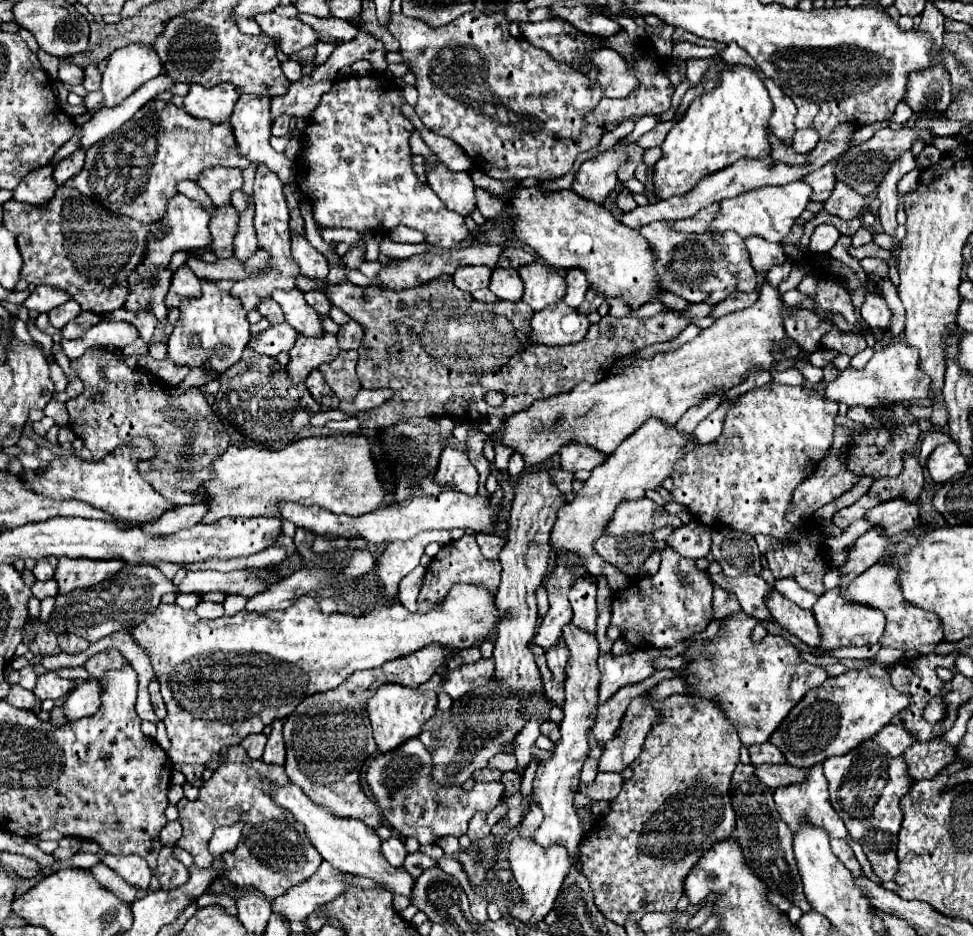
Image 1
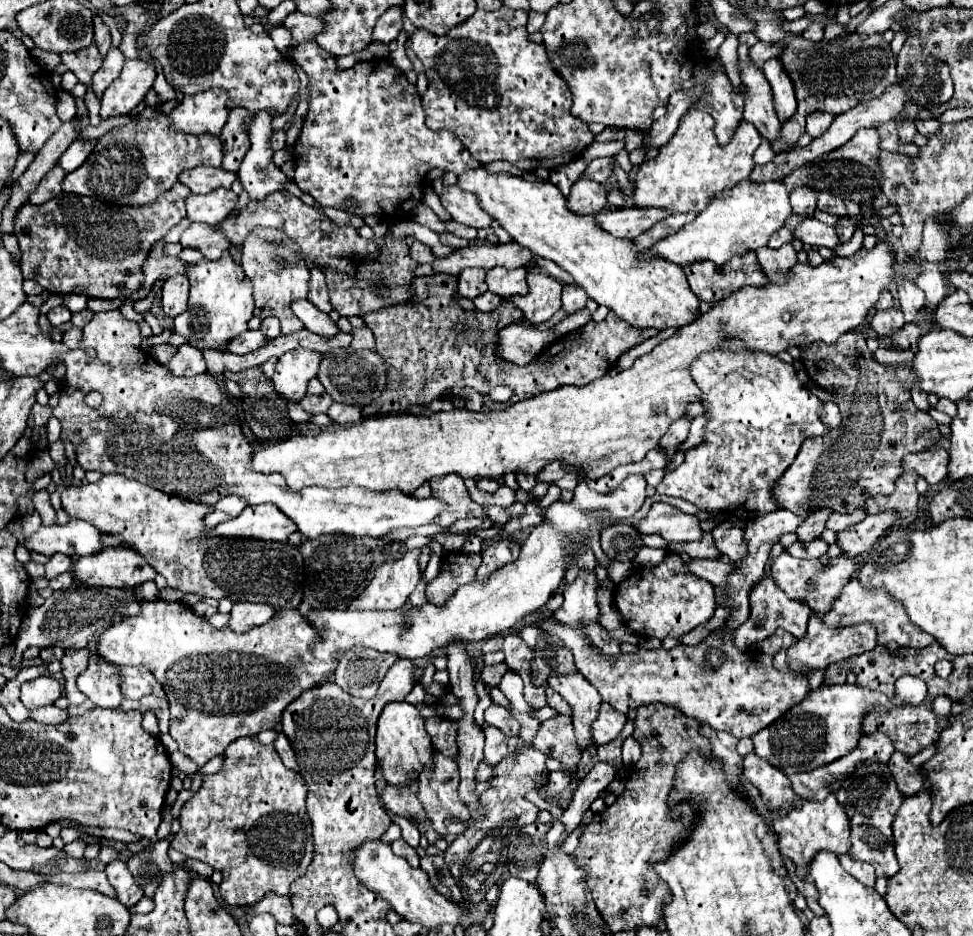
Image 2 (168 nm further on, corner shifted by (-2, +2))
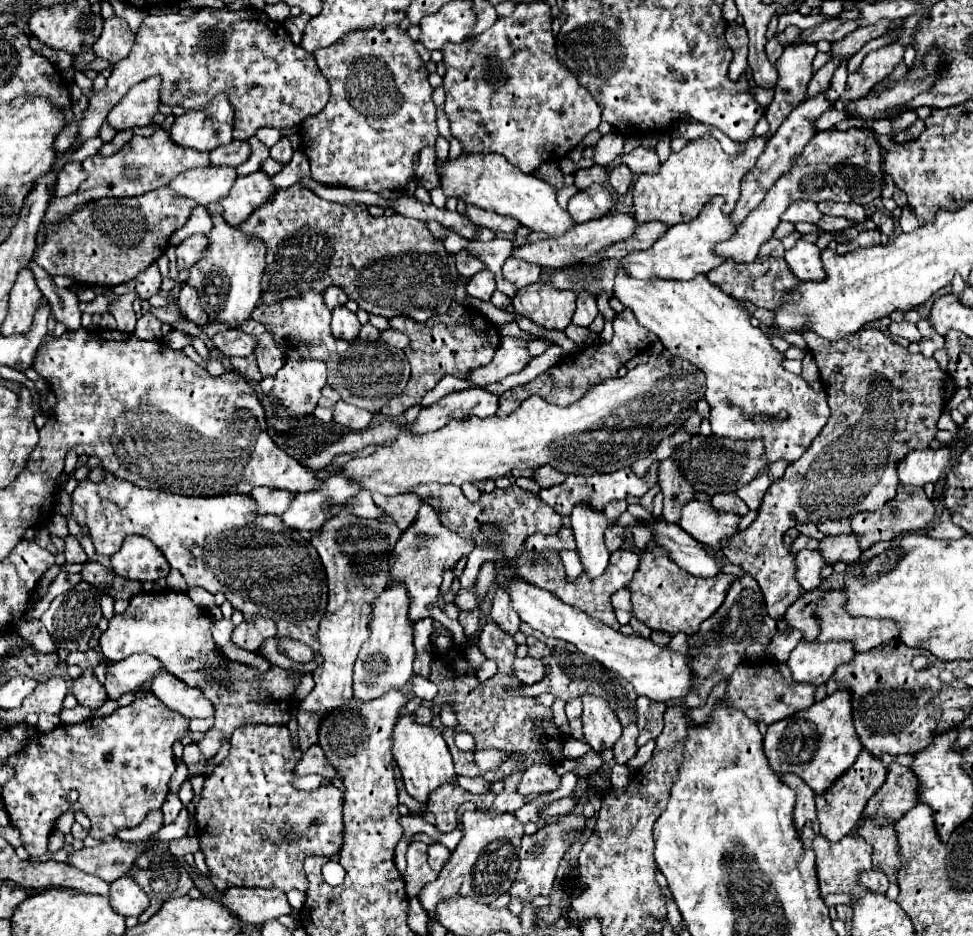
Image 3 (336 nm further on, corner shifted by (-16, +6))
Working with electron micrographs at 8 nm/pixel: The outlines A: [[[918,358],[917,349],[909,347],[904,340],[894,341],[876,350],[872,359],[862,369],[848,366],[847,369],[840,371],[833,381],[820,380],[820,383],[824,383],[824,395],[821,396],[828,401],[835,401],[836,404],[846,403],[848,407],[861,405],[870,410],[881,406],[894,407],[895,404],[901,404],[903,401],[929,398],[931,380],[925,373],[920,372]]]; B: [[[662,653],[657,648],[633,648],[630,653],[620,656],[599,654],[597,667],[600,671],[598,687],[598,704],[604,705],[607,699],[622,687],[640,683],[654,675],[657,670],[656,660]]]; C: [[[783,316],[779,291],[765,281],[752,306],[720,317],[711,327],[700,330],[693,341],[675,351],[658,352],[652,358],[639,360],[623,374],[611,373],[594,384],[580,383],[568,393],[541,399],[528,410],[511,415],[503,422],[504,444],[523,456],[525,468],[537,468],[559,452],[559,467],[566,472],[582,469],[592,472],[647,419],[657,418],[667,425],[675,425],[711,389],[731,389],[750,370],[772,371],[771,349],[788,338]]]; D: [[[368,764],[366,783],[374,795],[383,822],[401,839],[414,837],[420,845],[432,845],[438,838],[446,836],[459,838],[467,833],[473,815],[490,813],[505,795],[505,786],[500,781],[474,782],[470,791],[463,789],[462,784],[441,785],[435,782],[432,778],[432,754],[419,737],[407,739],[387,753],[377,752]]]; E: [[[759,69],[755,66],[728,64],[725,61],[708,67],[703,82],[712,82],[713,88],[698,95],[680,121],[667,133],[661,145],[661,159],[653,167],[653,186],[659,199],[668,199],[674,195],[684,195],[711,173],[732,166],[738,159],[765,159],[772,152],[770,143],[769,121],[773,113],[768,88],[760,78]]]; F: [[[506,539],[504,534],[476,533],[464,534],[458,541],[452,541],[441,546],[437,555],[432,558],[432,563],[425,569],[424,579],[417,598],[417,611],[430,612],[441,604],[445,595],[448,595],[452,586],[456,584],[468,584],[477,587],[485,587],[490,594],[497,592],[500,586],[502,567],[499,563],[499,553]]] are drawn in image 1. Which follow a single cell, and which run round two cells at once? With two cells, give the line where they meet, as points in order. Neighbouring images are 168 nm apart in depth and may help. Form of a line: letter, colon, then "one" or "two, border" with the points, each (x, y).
A: one
B: one
C: two, border (560, 451), (560, 448), (567, 442), (576, 441), (591, 445), (608, 454)
D: one
E: one
F: two, border (475, 535), (474, 537), (481, 553), (488, 559), (498, 559)

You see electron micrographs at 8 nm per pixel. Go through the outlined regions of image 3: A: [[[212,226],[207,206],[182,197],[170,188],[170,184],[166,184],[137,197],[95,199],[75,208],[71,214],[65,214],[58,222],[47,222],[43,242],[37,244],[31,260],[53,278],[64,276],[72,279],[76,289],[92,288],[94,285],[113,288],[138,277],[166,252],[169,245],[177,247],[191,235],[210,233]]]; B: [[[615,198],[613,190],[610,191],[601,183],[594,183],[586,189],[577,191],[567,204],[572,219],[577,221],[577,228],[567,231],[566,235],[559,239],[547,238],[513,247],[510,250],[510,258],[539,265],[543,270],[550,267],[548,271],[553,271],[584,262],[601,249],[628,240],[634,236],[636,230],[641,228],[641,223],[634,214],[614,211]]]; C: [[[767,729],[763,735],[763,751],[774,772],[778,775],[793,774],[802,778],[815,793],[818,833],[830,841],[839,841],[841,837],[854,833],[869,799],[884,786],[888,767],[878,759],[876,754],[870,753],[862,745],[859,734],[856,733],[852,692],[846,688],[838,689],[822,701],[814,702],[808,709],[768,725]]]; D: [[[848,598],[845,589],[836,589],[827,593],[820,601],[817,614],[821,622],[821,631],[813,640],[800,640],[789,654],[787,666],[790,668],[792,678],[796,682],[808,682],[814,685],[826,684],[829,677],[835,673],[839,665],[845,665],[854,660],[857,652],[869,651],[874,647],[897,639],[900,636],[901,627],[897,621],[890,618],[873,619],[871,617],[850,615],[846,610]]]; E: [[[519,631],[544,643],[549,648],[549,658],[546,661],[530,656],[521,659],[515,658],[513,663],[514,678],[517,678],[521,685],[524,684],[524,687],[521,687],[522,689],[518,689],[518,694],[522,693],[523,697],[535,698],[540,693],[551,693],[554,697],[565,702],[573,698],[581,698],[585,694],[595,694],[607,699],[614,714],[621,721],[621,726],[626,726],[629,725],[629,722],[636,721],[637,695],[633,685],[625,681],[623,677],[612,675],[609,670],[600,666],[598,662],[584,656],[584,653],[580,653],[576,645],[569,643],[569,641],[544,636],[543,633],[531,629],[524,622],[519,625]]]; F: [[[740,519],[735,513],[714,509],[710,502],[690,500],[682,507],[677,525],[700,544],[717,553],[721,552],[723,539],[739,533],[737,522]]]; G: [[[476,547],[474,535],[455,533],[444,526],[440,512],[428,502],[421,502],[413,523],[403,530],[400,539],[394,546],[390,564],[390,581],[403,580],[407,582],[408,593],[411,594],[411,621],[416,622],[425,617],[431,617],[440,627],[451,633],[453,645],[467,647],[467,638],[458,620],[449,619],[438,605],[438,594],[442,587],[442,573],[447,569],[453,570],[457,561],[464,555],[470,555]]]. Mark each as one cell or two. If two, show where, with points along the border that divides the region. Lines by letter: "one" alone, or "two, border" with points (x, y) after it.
A: two, border (197, 205), (191, 211), (183, 226), (178, 228), (169, 237), (169, 244)
B: two, border (613, 211), (611, 210), (602, 216), (577, 224)
C: two, border (865, 748), (830, 785), (823, 791), (815, 794)
D: two, border (814, 639), (819, 641), (847, 639), (857, 651)
E: two, border (546, 661), (544, 675), (531, 684), (524, 684)
F: one
G: one

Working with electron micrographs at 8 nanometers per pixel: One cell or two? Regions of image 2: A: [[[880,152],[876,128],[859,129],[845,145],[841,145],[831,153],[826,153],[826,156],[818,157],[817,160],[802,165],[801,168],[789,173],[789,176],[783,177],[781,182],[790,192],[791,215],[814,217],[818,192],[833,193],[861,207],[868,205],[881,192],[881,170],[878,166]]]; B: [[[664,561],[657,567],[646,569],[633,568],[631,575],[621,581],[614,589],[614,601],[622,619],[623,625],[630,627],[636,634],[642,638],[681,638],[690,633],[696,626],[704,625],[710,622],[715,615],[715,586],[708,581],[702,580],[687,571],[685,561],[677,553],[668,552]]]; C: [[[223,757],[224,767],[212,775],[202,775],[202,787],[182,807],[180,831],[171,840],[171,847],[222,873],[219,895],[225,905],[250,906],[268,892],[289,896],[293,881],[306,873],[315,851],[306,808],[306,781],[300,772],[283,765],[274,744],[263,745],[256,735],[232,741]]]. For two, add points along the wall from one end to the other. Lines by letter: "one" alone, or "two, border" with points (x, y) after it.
A: two, border (790, 192), (795, 187), (802, 185), (812, 188), (817, 192)
B: one
C: one

